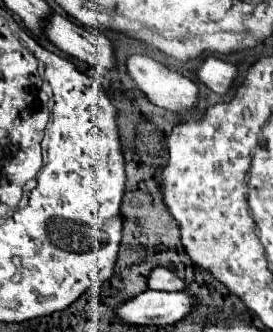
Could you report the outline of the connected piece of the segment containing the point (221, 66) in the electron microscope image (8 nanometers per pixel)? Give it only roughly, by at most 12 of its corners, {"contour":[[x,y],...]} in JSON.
{"contour":[[207,56],[197,78],[217,94],[225,94],[237,68]]}

